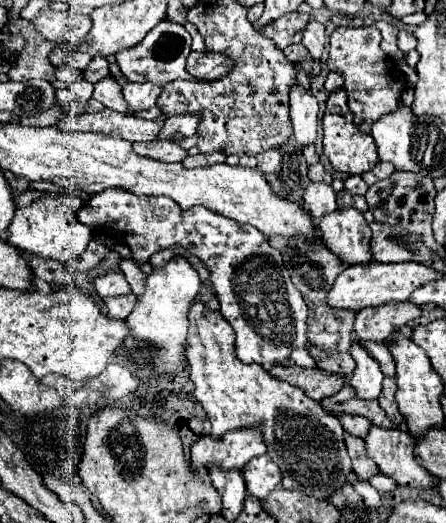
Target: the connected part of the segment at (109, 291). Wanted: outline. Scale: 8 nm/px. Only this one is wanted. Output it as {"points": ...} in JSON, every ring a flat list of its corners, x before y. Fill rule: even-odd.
{"points":[[108,270,104,276,96,278,96,280,94,280,94,288,96,288,96,292,98,292,102,298,130,292,128,282,126,282,124,276,120,274,120,270]]}

